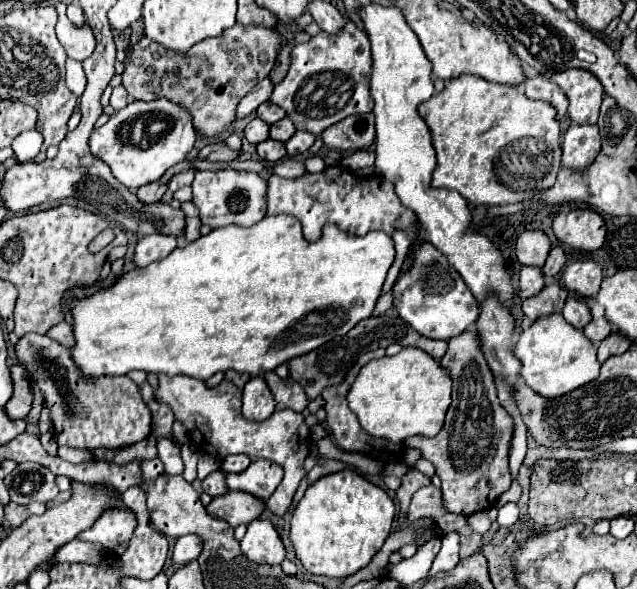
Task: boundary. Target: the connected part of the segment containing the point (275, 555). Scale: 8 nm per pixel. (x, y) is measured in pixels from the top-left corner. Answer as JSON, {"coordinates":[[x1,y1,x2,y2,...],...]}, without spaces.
{"coordinates":[[255,519,249,523,247,533,241,539,241,551,253,563,279,565,285,559,283,541,267,519]]}

